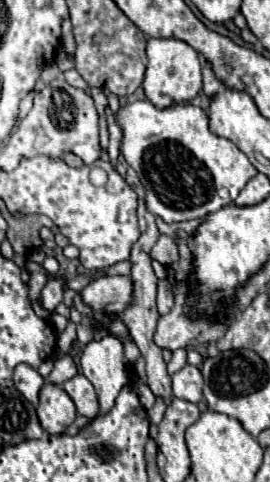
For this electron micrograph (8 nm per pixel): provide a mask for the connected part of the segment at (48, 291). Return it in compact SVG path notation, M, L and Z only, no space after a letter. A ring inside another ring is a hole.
M52 279L44 285L42 293L40 293L40 301L42 301L42 307L46 311L54 311L60 301L62 301L62 289L64 289L64 279Z

